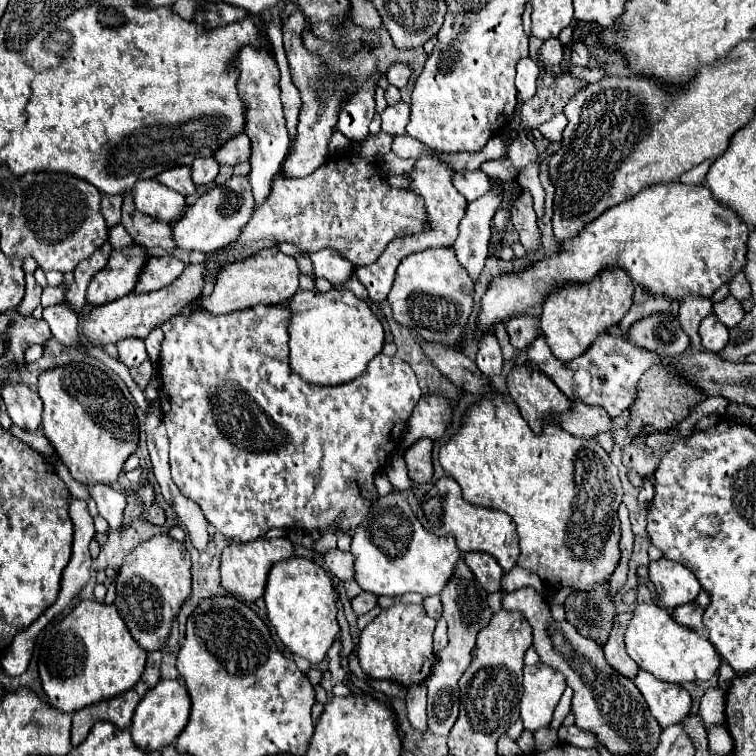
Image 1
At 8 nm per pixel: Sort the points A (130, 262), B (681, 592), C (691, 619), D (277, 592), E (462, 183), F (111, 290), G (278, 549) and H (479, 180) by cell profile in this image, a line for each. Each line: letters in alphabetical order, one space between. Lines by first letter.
A F
B
C
D
E H
G

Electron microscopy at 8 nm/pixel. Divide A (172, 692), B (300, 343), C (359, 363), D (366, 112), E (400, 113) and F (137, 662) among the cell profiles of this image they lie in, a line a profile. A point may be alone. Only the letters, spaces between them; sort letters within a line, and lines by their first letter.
A
B C
D
E
F

